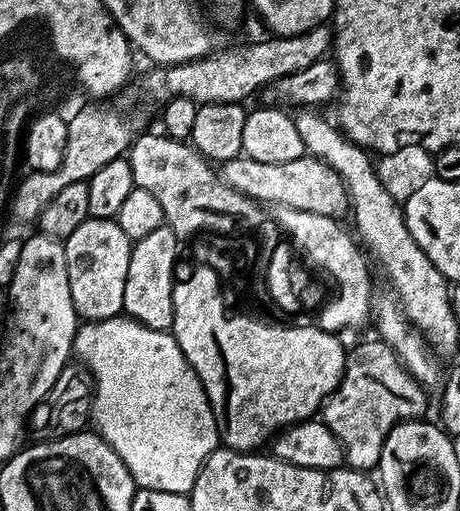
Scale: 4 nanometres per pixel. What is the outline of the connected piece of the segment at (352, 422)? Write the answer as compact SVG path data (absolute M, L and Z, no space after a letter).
M380 338L372 339L348 349L343 378L336 390L326 398L319 412L320 419L324 420L331 434L335 434L335 438L339 438L343 446L345 464L358 470L377 468L379 458L383 454L383 442L396 424L402 424L405 420L416 420L426 415L426 389L422 388L417 379L403 367L401 359L397 357L395 350L391 350L391 346L384 344Z

